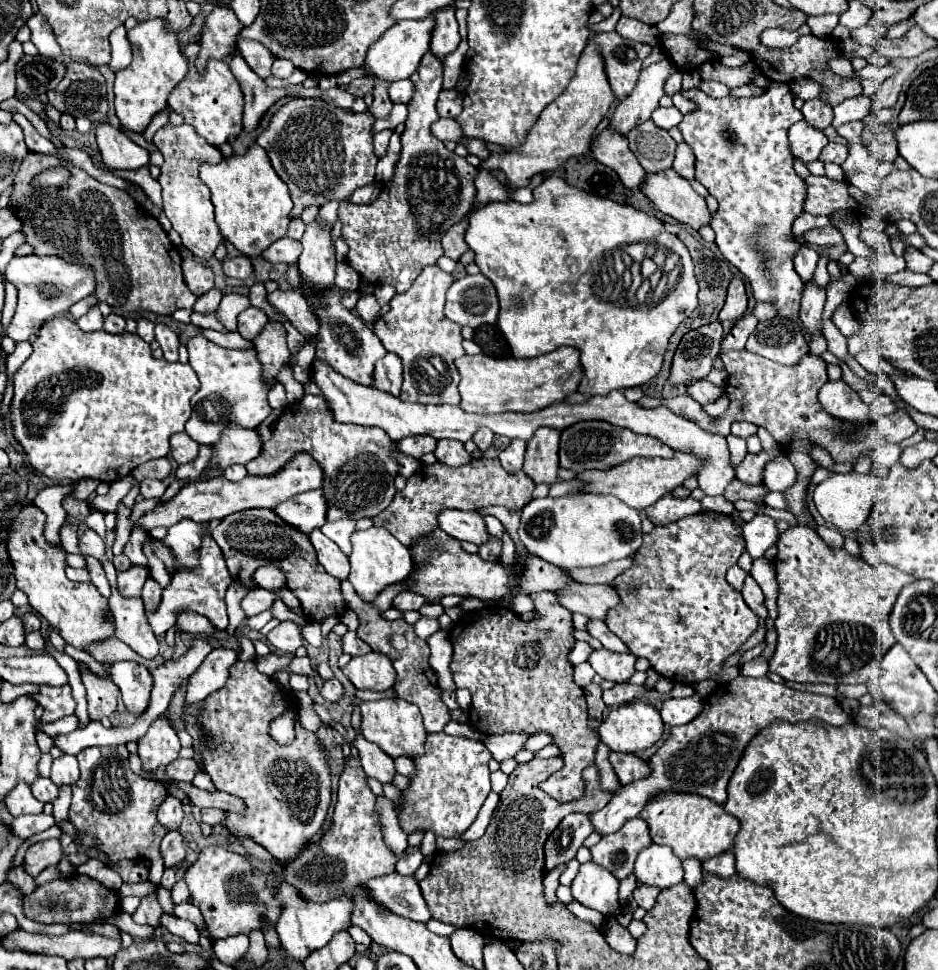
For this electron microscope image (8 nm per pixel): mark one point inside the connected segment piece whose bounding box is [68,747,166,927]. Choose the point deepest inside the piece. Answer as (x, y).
(114, 810)

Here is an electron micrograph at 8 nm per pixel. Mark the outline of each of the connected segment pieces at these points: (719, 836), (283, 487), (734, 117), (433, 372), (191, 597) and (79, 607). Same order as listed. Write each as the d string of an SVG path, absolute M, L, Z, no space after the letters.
M658 793L650 799L650 807L640 811L640 817L648 823L652 841L658 845L670 845L680 859L696 857L698 861L706 861L720 855L732 849L736 831L740 829L738 819L728 815L722 805L694 793Z
M296 455L296 459L292 459L292 463L288 463L288 467L284 467L274 477L250 477L248 475L238 483L232 483L224 477L214 477L210 481L194 483L192 487L182 487L172 499L158 503L154 509L146 511L134 523L134 527L140 527L144 531L152 531L154 527L166 527L168 529L182 519L192 519L196 523L210 523L214 519L224 519L232 513L252 509L252 507L272 509L296 493L320 489L320 483L324 483L324 481L320 475L320 467L316 467L316 461L308 459L308 455Z
M770 83L760 97L714 99L700 89L688 89L682 91L682 95L698 105L698 111L686 115L678 127L686 145L690 145L696 155L696 179L720 203L710 223L716 233L718 249L750 281L756 301L774 303L782 317L796 315L800 309L802 279L792 267L792 255L796 247L800 247L800 243L792 241L792 221L802 213L806 187L792 169L794 159L788 155L788 129L802 119L802 111L794 109L792 93L788 85L782 83Z
M428 265L416 277L406 293L394 295L390 301L390 311L374 321L372 331L380 337L386 351L396 353L402 359L404 383L402 401L422 403L422 405L458 405L458 381L454 359L464 355L460 325L452 323L444 315L444 295L452 285L452 275L442 271L438 265Z
M202 525L202 527L204 527L204 549L200 549L200 567L198 567L198 571L176 571L172 575L170 585L164 589L158 607L154 611L146 611L146 619L148 619L148 623L150 623L156 637L164 635L174 625L178 613L182 613L186 609L192 609L192 611L208 617L212 621L212 625L222 629L222 631L228 629L224 593L226 593L228 585L232 583L232 577L230 577L230 573L226 569L220 547L214 543L212 535L206 533L208 525Z
M36 505L24 507L18 513L18 517L12 519L10 523L6 549L14 567L16 587L26 593L30 607L40 617L44 617L52 627L56 627L64 637L64 641L74 645L76 649L84 649L92 641L112 637L114 627L106 619L108 601L98 593L98 589L92 583L68 581L64 573L64 569L68 567L66 551L60 543L52 545L50 541L46 541L44 525L46 525L46 515Z

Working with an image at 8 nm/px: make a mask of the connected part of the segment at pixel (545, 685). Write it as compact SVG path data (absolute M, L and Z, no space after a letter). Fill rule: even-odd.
M544 591L544 595L542 593L530 593L530 595L532 601L536 603L536 611L540 613L540 617L530 623L522 621L514 611L497 606L494 606L494 609L490 608L490 612L489 608L486 608L485 614L479 611L466 612L468 621L458 623L456 631L452 633L454 657L450 663L450 671L456 687L466 687L472 693L468 721L480 733L500 735L504 731L532 731L532 733L550 733L554 737L554 743L562 751L564 767L560 769L560 775L550 775L538 787L556 801L568 803L584 797L586 785L582 779L582 771L584 767L594 763L598 735L594 735L588 727L584 691L574 683L572 679L574 669L568 663L568 651L572 649L572 643L576 643L576 639L572 637L572 629L574 629L572 615L570 611L564 611L564 607L556 603L556 595L552 591Z

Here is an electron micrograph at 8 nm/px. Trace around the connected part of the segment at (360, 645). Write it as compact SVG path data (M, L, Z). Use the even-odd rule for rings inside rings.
M348 631L348 633L342 637L342 649L344 649L344 653L348 653L348 655L352 655L352 657L364 655L364 653L370 653L370 651L372 651L364 641L360 641L360 637L356 635L356 631Z

